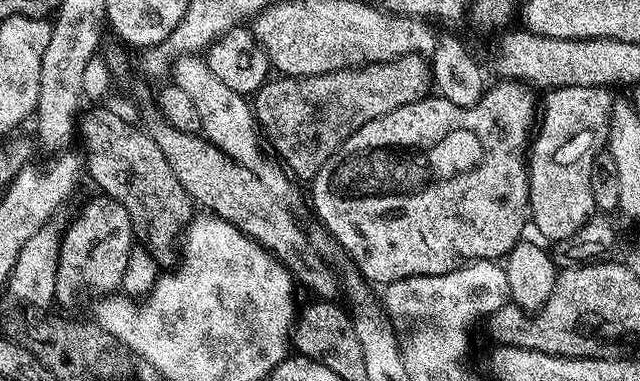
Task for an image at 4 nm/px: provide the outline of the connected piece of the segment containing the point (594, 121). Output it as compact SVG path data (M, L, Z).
M604 86L559 88L548 91L544 95L545 103L542 106L540 103L539 125L532 135L531 149L527 154L527 214L549 238L550 243L564 242L575 232L579 232L582 224L595 213L591 196L591 168L595 165L596 158L593 157L597 150L604 151L609 140L615 107L615 100L609 94L612 93Z

